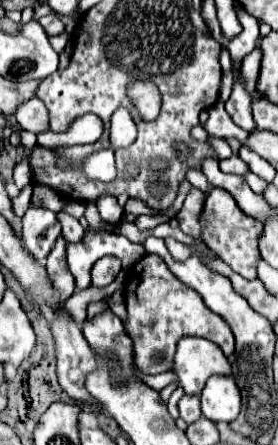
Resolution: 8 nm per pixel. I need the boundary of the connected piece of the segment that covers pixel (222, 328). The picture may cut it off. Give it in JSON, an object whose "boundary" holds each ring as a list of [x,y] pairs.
{"boundary":[[[145,255],[131,271],[129,271],[129,285],[125,293],[125,331],[133,339],[135,345],[135,363],[147,375],[157,375],[169,371],[171,359],[175,355],[177,341],[183,335],[197,335],[205,337],[221,347],[225,357],[229,357],[235,349],[233,333],[229,325],[209,311],[203,305],[203,299],[193,291],[187,289],[183,283],[167,269],[165,261],[155,255]]]}

